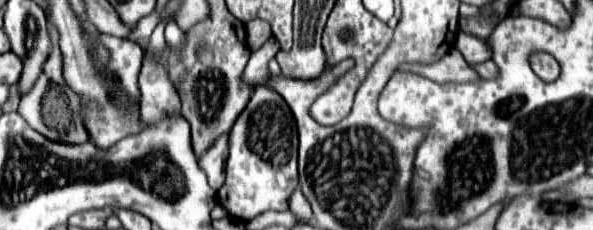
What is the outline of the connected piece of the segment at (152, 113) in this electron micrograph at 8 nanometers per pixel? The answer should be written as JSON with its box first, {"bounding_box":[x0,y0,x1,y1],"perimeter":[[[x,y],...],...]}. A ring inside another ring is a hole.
{"bounding_box":[139,25,179,125],"perimeter":[[[165,25],[155,27],[149,45],[147,55],[143,59],[143,67],[139,73],[139,89],[141,89],[141,121],[147,125],[151,121],[159,121],[167,109],[179,109],[179,95],[169,79],[169,73],[165,65],[159,61],[161,53],[165,51],[165,39],[163,39]]]}

